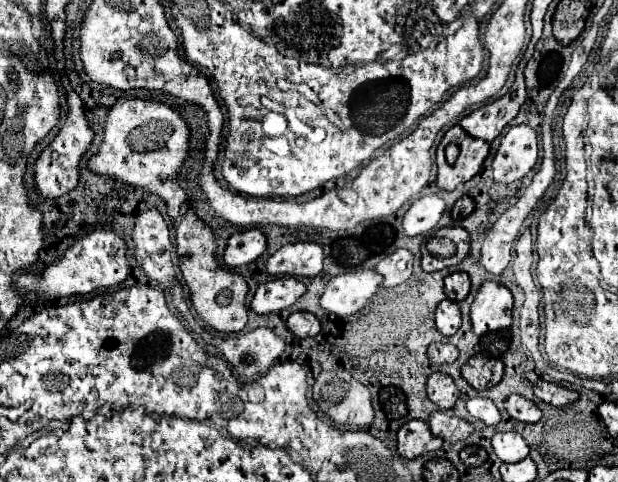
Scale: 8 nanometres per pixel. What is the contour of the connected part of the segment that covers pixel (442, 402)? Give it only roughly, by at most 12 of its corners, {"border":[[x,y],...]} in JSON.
{"border":[[429,376],[427,394],[441,410],[451,410],[461,396],[453,378]]}

